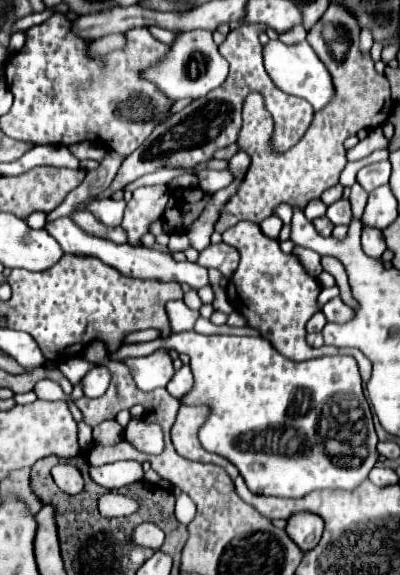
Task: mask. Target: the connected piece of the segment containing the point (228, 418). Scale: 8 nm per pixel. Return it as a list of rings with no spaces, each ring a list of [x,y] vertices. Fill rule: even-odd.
[[[192,330],[172,334],[170,339],[122,345],[112,359],[122,361],[124,357],[142,357],[160,347],[190,355],[194,389],[182,399],[182,403],[202,403],[212,407],[210,417],[198,433],[200,443],[206,451],[230,459],[240,469],[240,475],[252,493],[298,499],[314,489],[354,491],[374,467],[378,459],[378,437],[354,357],[318,357],[296,363],[282,357],[261,336],[200,335]]]

